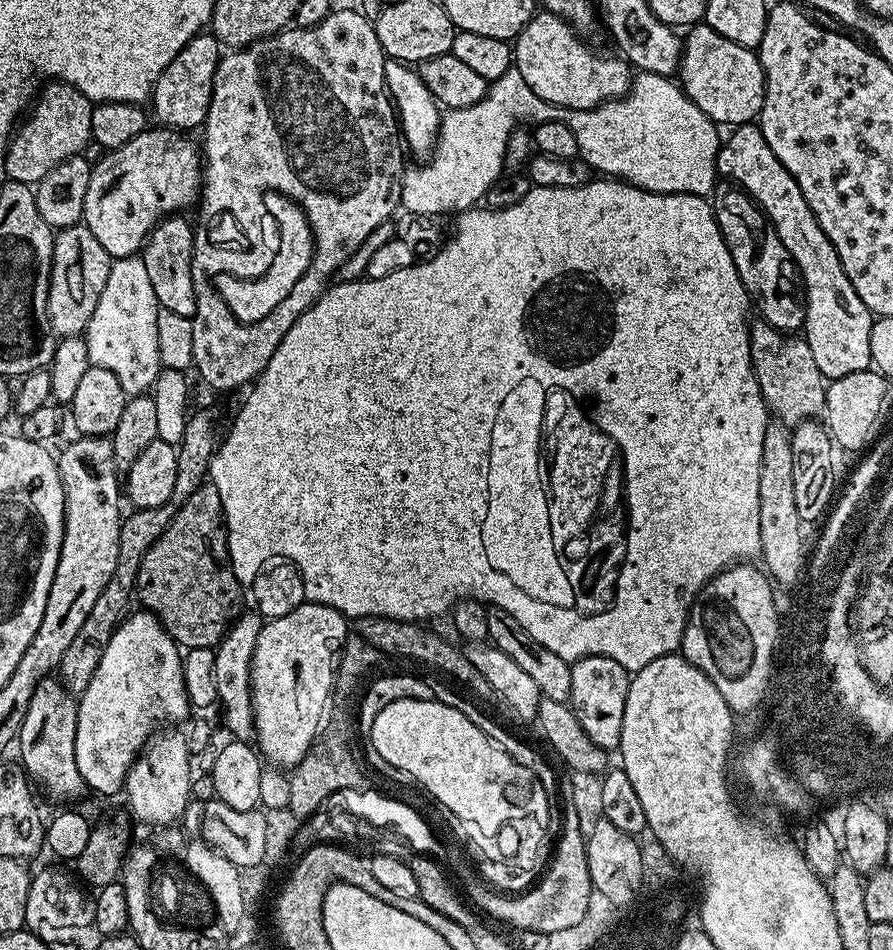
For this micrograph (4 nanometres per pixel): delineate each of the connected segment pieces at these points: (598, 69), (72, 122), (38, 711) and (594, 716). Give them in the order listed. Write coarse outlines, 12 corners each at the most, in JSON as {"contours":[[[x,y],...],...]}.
{"contours":[[[537,11],[514,41],[514,66],[538,98],[574,111],[628,93],[616,54]],[[52,82],[13,135],[7,179],[39,184],[93,143],[93,101]],[[59,679],[34,690],[19,763],[45,794],[86,792],[74,754],[77,697]],[[605,656],[571,667],[570,707],[619,749],[630,673]]]}

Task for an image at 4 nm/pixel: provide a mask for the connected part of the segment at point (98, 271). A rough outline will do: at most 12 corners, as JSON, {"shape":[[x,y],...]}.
{"shape":[[82,222],[59,229],[50,326],[78,336],[114,257]]}

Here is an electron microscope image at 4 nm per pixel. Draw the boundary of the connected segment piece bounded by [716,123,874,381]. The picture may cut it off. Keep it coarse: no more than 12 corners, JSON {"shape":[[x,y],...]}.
{"shape":[[755,123],[716,171],[747,192],[802,281],[803,339],[829,380],[869,371],[874,319]]}

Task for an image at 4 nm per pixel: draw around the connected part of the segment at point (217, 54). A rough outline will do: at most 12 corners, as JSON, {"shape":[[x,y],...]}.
{"shape":[[205,30],[166,66],[150,105],[161,125],[204,123],[222,45]]}

